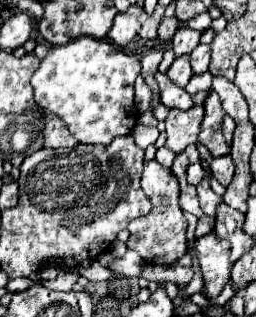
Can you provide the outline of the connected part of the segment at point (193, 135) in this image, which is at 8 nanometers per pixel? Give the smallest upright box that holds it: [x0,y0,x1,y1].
[166,97,204,153]

